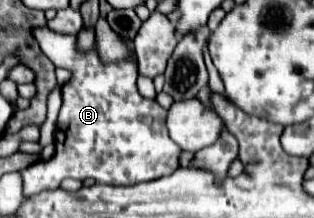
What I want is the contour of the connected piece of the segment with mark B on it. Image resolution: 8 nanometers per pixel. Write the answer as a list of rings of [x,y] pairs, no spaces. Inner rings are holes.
[[[47,27],[33,29],[33,37],[37,39],[41,51],[53,61],[55,67],[71,69],[73,77],[63,85],[63,105],[59,111],[57,133],[55,133],[55,155],[49,161],[29,165],[23,169],[23,195],[31,197],[43,189],[57,189],[63,181],[63,175],[75,175],[75,179],[83,181],[87,177],[97,183],[107,185],[135,185],[143,181],[153,181],[165,175],[171,175],[179,167],[181,149],[171,141],[165,119],[167,109],[163,109],[155,99],[145,99],[137,91],[137,67],[135,61],[119,61],[119,63],[101,63],[95,49],[87,53],[77,51],[75,35],[61,35]]]

